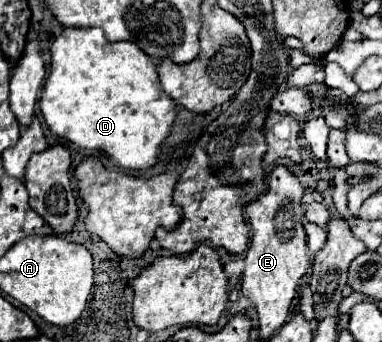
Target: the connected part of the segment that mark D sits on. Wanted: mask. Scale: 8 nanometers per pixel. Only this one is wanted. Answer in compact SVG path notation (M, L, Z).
M61 28L61 34L53 36L51 38L51 66L49 66L49 76L43 84L43 94L41 94L41 114L45 118L45 124L49 126L49 130L67 140L67 142L73 142L75 146L81 146L81 148L89 148L89 150L103 150L111 160L113 164L121 166L121 168L131 168L131 170L145 170L149 166L153 166L157 162L157 156L159 156L159 146L163 142L163 138L169 134L169 128L175 120L175 102L163 92L161 84L159 84L159 76L157 76L157 68L155 68L155 62L151 56L147 56L137 44L131 44L131 42L109 42L103 34L101 28Z

